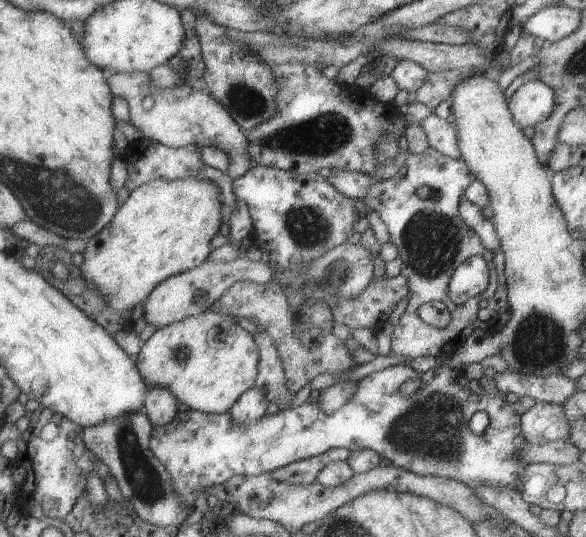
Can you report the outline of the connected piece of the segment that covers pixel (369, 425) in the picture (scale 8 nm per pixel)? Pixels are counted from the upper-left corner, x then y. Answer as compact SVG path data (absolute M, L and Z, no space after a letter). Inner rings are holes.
M390 365L357 381L357 388L352 398L332 414L326 414L320 410L318 398L315 402L304 402L300 406L280 409L275 414L266 413L250 424L236 424L228 411L212 414L184 407L178 410L172 422L153 425L149 447L170 475L172 488L180 502L192 512L194 499L201 488L223 483L234 475L254 476L271 473L278 467L316 456L334 447L344 447L349 451L356 448L370 449L381 459L386 458L390 465L417 475L454 479L469 486L471 490L480 483L517 490L521 472L529 466L517 455L519 448L524 446L525 442L519 415L514 411L512 404L505 402L499 392L488 393L477 380L466 378L460 369L438 365L433 369L420 372L408 365ZM409 378L418 378L420 385L412 396L403 396L398 387ZM474 412L486 412L489 418L488 425L480 434L472 434L468 429L468 420Z

